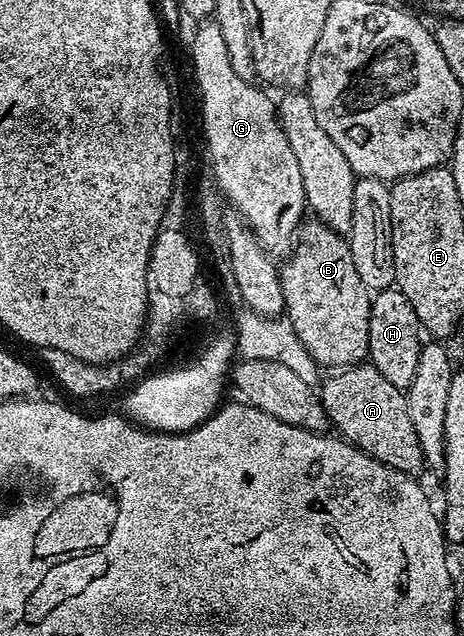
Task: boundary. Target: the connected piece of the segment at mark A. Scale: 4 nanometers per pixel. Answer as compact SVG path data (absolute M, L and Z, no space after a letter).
M367 360L328 374L331 375L322 379L317 393L330 425L336 426L340 430L336 431L352 446L381 460L381 464L389 464L412 476L418 475L425 463L417 440L417 428L413 428L413 420L409 417L406 393L389 384L389 380L385 380L385 376Z

